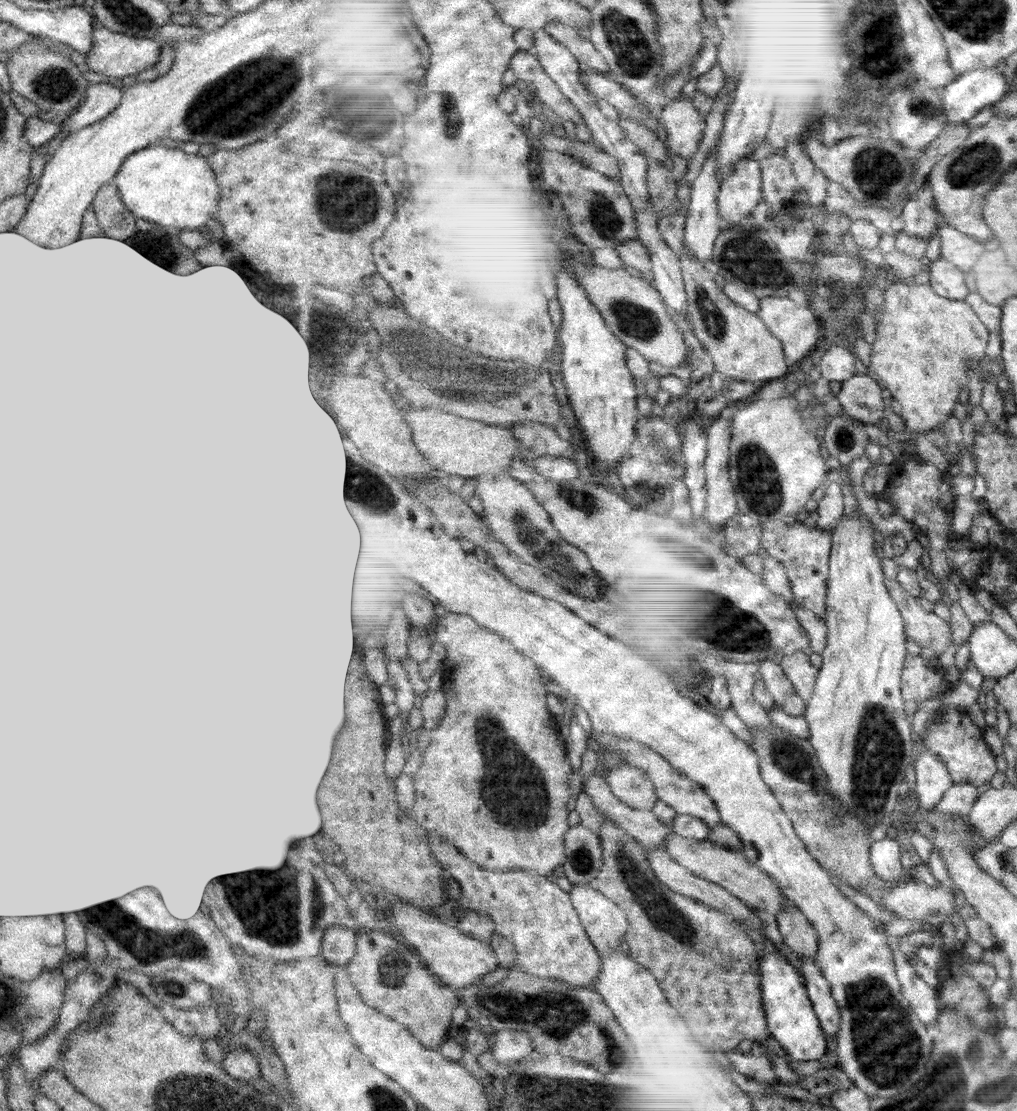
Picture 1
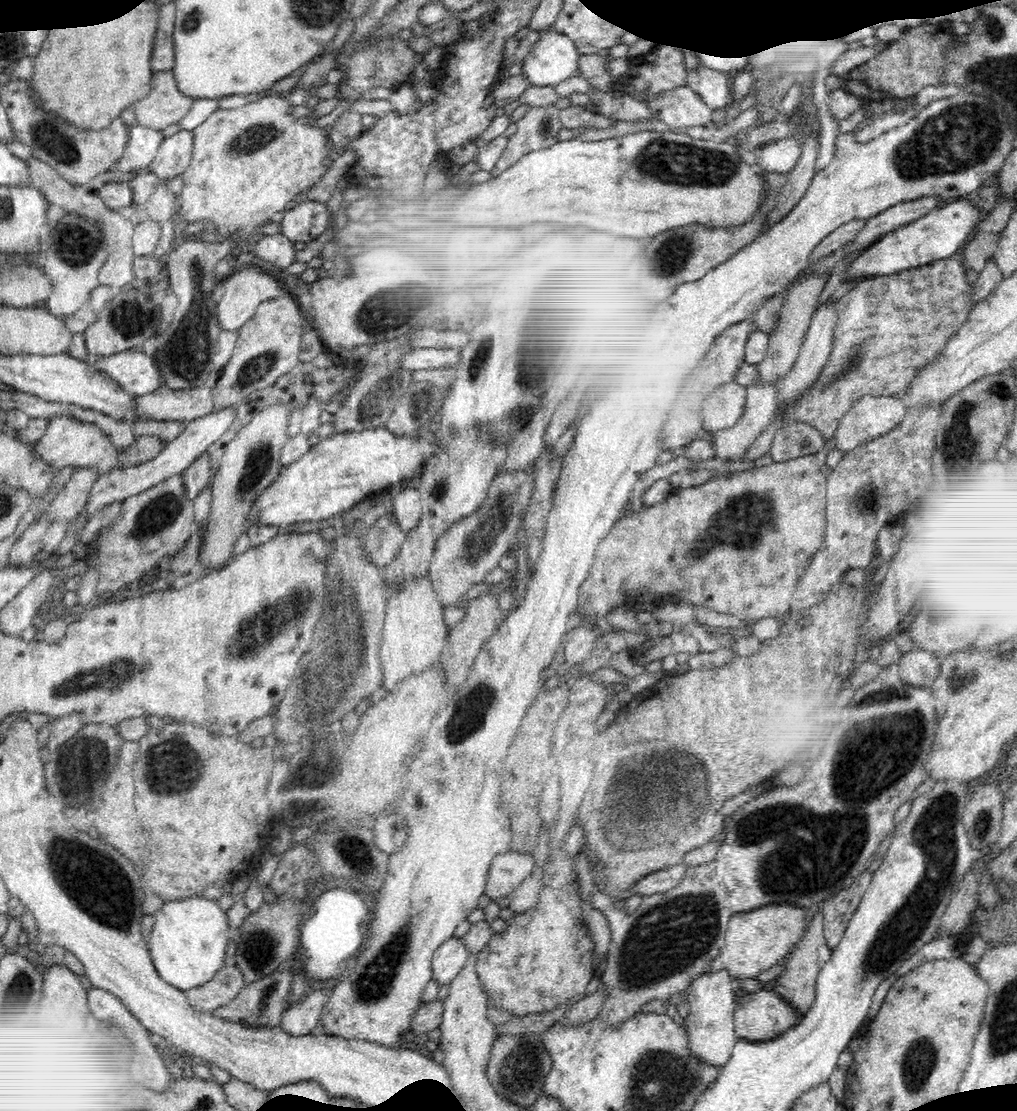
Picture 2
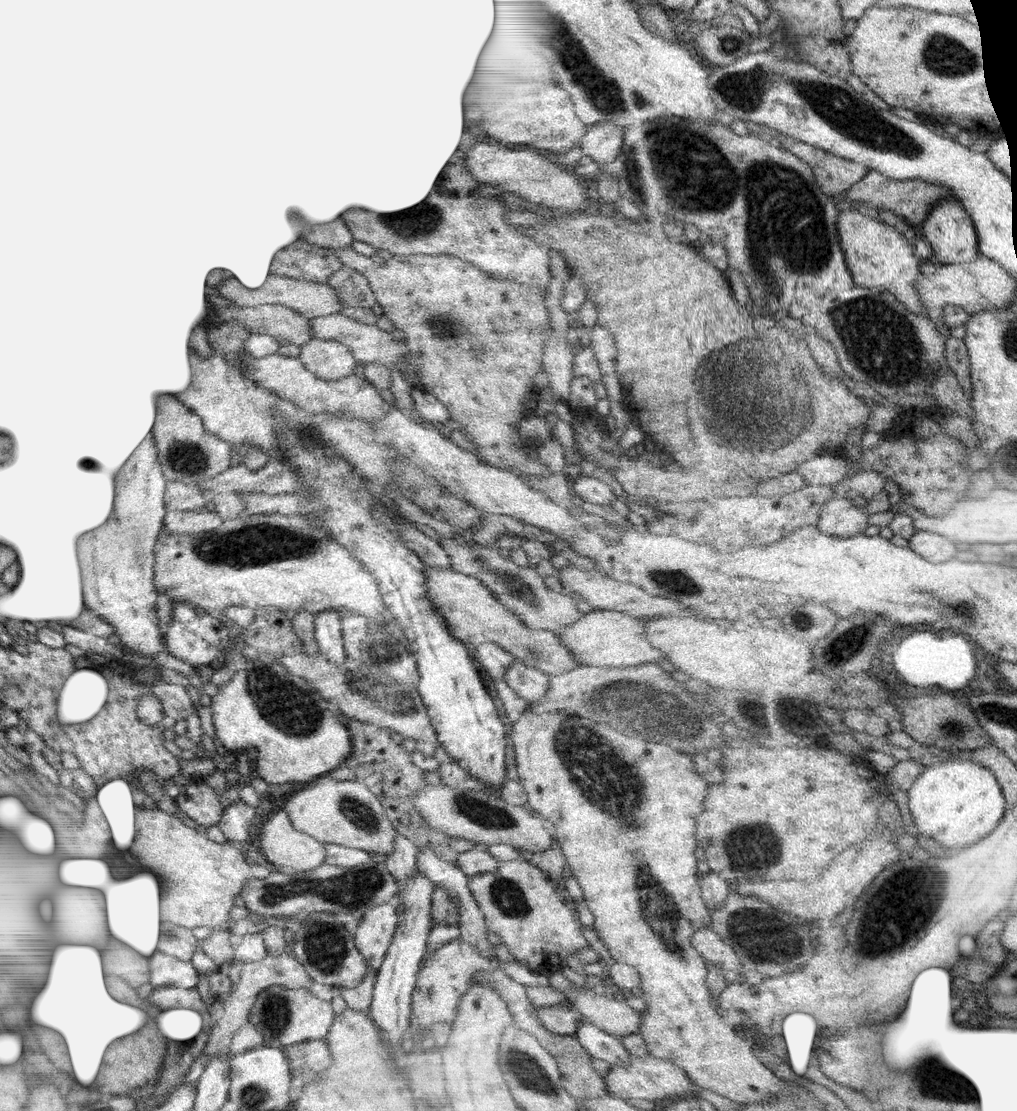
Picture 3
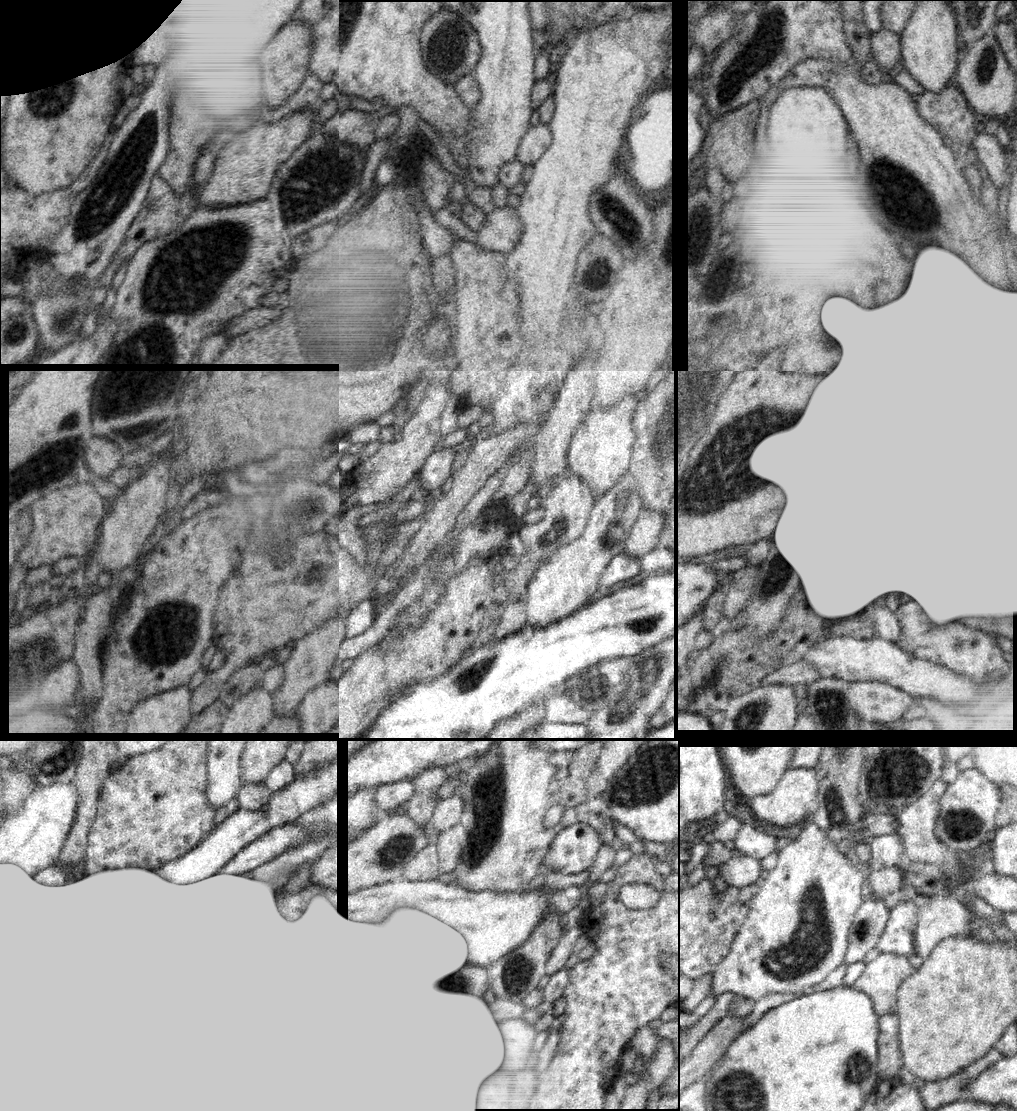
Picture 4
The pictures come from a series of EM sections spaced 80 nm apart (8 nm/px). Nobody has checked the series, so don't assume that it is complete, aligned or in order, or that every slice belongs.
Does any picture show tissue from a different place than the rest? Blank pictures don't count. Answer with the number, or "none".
none

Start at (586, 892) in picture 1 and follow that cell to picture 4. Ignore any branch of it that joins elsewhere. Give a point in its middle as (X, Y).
(157, 723)

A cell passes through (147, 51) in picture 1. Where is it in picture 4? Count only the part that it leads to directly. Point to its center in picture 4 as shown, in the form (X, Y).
(928, 50)

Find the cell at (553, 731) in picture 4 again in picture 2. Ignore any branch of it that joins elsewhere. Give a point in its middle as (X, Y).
(420, 357)

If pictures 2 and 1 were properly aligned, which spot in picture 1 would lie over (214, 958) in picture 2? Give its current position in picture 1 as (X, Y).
(143, 210)

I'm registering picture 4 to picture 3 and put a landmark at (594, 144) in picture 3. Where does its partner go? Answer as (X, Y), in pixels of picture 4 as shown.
(104, 467)

